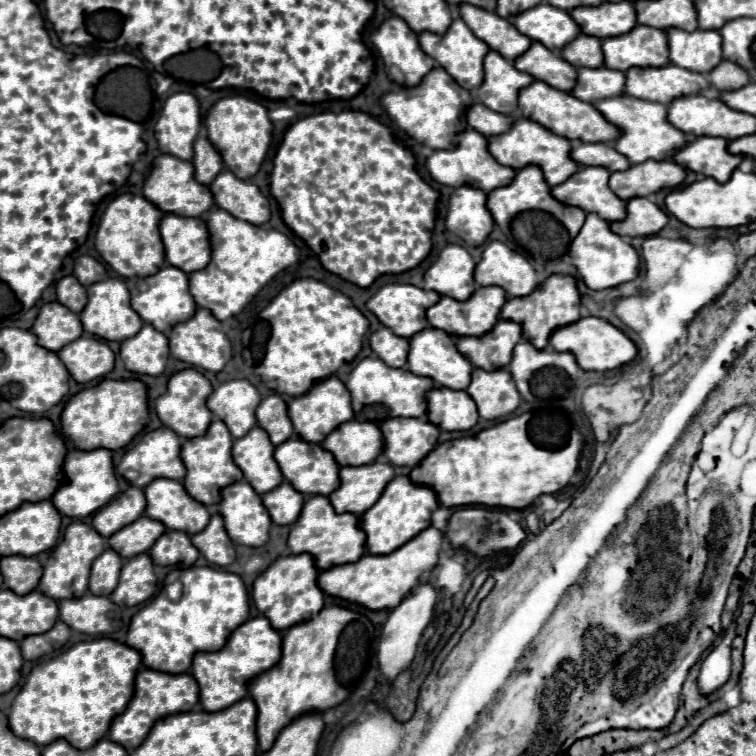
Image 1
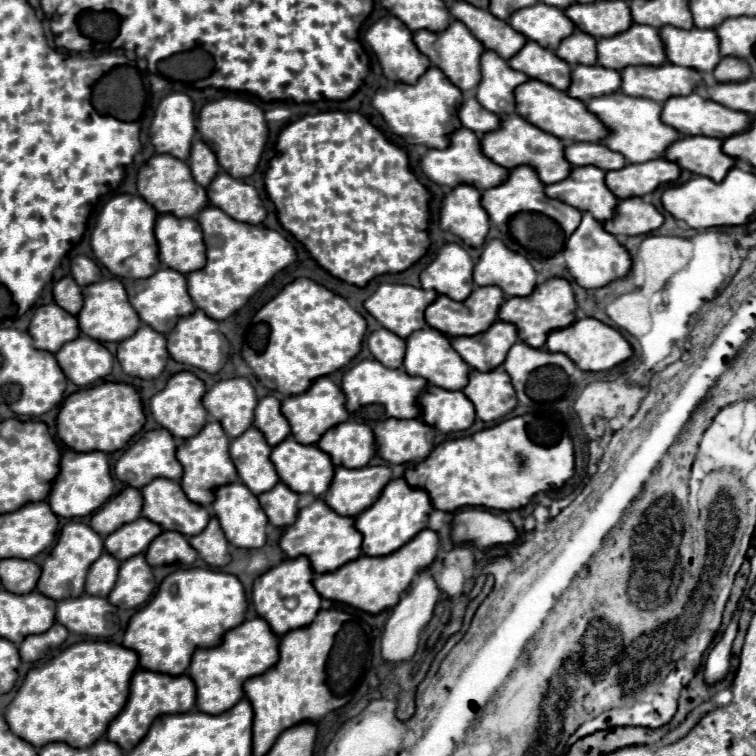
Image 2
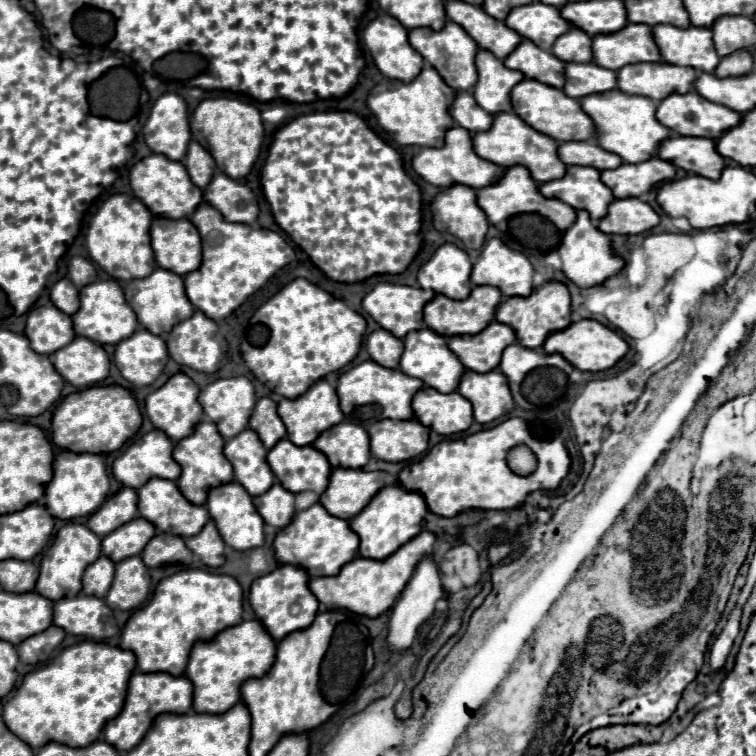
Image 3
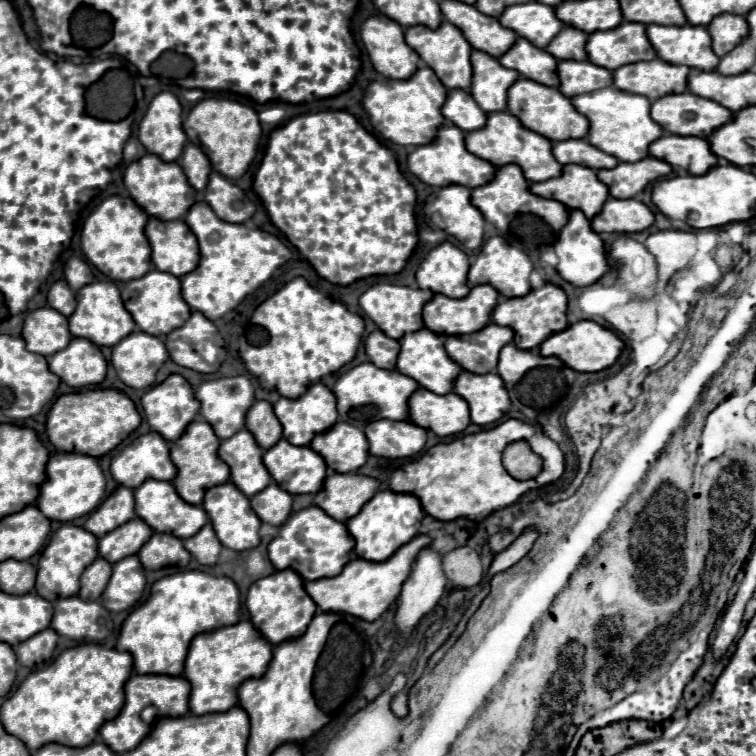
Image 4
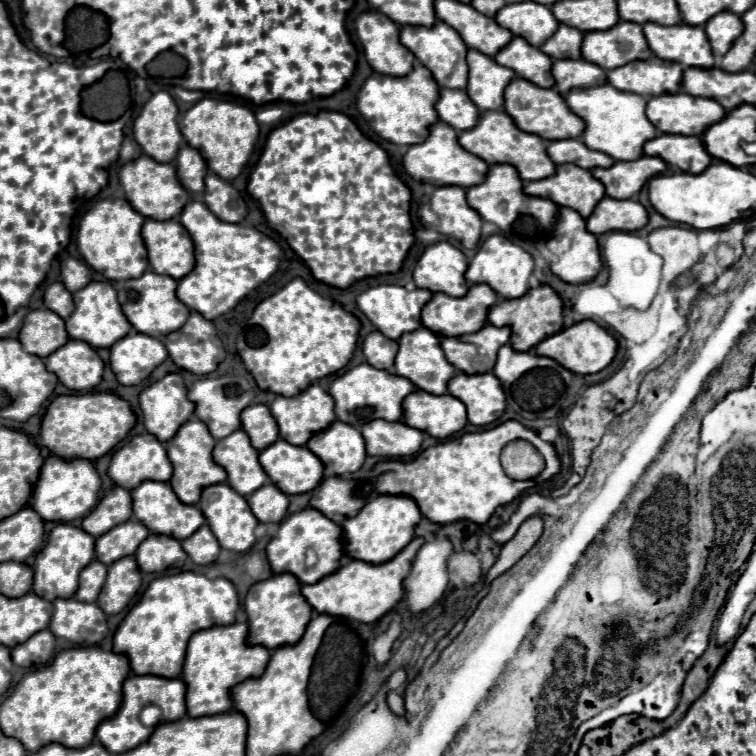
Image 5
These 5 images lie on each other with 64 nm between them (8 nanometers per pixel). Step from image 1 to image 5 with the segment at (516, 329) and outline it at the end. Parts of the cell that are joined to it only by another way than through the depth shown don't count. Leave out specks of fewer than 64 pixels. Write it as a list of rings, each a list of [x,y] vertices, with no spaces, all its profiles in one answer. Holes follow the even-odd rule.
[[[486,324],[482,330],[464,336],[442,340],[442,350],[450,364],[466,374],[492,372],[498,348],[510,340],[510,328],[496,328]]]

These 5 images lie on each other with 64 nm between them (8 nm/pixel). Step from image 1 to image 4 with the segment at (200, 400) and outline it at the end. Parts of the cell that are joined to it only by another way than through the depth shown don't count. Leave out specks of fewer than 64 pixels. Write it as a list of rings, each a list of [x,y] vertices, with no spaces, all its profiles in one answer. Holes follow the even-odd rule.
[[[172,374],[162,384],[150,388],[142,396],[142,408],[144,408],[144,414],[146,414],[150,428],[154,432],[162,434],[164,440],[172,442],[172,440],[178,440],[186,432],[188,424],[198,416],[200,402],[194,398],[194,388],[190,386],[190,382],[180,374]]]

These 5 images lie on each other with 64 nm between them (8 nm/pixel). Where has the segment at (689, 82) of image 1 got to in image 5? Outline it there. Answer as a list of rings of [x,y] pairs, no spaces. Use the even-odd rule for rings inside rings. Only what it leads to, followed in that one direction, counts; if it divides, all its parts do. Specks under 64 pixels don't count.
[[[652,56],[650,60],[636,60],[608,72],[608,82],[626,92],[640,96],[660,96],[680,92],[680,76],[684,68],[678,62],[668,62]]]

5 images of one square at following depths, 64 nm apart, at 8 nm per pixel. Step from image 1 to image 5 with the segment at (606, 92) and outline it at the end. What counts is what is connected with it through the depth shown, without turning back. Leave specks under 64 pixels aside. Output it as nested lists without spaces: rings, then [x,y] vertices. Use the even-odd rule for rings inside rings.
[[[554,60],[552,74],[556,78],[556,88],[566,96],[572,88],[594,88],[608,82],[606,70],[588,60]]]

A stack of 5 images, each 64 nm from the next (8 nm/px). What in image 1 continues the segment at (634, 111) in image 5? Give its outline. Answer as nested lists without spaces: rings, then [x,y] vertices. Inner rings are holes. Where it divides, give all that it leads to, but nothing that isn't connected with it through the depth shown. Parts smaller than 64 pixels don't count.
[[[622,94],[616,98],[600,100],[594,106],[606,116],[606,120],[610,120],[612,124],[616,124],[622,130],[622,136],[614,142],[614,148],[620,154],[624,154],[630,160],[630,164],[640,164],[646,160],[670,160],[680,148],[684,148],[688,144],[686,134],[680,132],[678,128],[674,128],[672,124],[668,124],[668,118],[666,118],[668,106],[664,106],[664,104]]]

